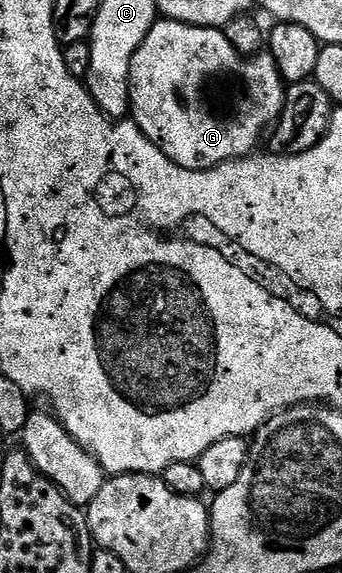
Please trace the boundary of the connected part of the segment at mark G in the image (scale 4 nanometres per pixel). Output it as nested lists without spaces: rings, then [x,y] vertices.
[[[159,18],[154,28],[144,37],[140,49],[136,51],[136,57],[132,59],[132,73],[130,74],[130,115],[132,122],[145,133],[147,139],[151,139],[172,162],[184,169],[193,171],[207,171],[221,163],[227,163],[233,159],[245,159],[247,155],[253,155],[259,150],[258,142],[277,123],[282,106],[286,100],[287,84],[281,73],[276,69],[276,61],[269,53],[263,53],[253,57],[247,57],[236,53],[232,49],[232,41],[228,41],[225,30],[216,27],[193,27],[191,23],[181,23],[175,19]]]

